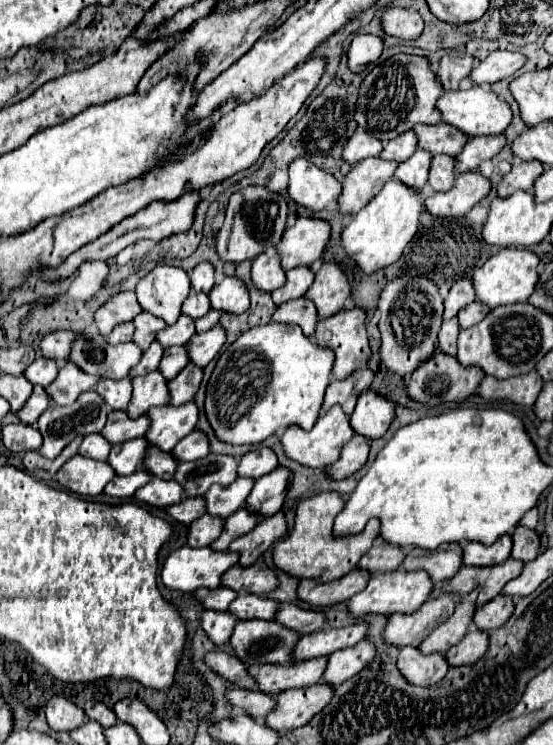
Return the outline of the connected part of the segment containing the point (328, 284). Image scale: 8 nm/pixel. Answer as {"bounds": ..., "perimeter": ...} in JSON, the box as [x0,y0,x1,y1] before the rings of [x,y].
{"bounds":[305,262,351,318],"perimeter":[[[327,262],[315,274],[315,282],[305,292],[305,298],[317,306],[319,318],[329,318],[343,310],[349,294],[351,290],[345,272],[335,262]]]}

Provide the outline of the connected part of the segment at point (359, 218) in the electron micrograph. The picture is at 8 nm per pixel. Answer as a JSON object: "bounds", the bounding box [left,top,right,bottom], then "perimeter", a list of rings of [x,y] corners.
{"bounds":[341,180,423,274],"perimeter":[[[397,180],[385,182],[381,192],[365,208],[361,208],[351,218],[351,222],[343,228],[341,246],[347,254],[347,258],[353,260],[353,264],[365,274],[377,272],[377,270],[393,264],[395,260],[401,258],[405,246],[417,234],[421,210],[423,210],[423,204],[419,200],[419,192],[409,190],[405,184],[401,184]]]}

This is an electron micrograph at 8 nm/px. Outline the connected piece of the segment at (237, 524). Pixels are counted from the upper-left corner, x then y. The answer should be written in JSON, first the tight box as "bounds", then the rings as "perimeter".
{"bounds":[211,508,259,552],"perimeter":[[[245,508],[237,510],[237,514],[233,514],[233,516],[229,516],[229,518],[225,520],[219,538],[217,538],[215,542],[211,542],[213,550],[217,550],[217,552],[225,550],[235,538],[239,538],[239,536],[247,534],[249,530],[253,530],[253,526],[255,526],[257,522],[259,522],[259,518],[253,516],[253,514],[249,514]]]}

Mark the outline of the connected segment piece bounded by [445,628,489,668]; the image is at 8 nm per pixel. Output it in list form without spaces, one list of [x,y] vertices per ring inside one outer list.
[[[471,628],[469,634],[445,654],[445,660],[449,662],[451,668],[473,664],[473,662],[483,658],[483,654],[487,652],[487,644],[489,644],[487,632]]]

